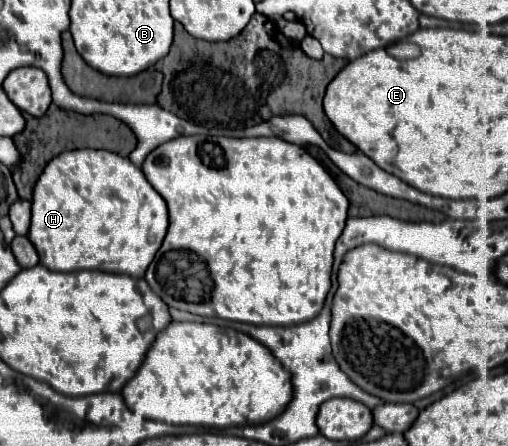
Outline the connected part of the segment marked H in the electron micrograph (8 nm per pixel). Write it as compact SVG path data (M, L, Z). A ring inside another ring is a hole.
M72 150L54 156L32 194L32 224L28 238L34 244L40 264L60 272L72 270L106 270L114 274L128 274L132 278L142 278L148 264L152 262L156 250L160 248L168 230L168 210L162 196L146 182L140 168L136 168L128 158L122 158L106 150Z

